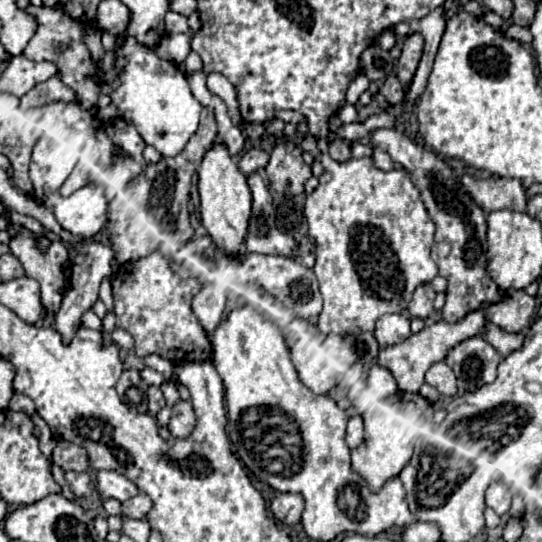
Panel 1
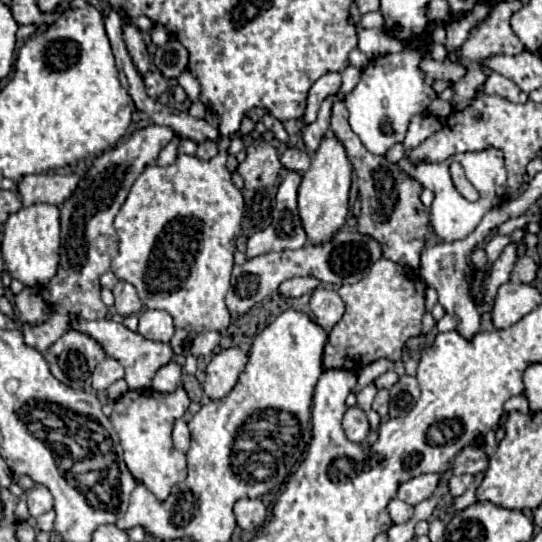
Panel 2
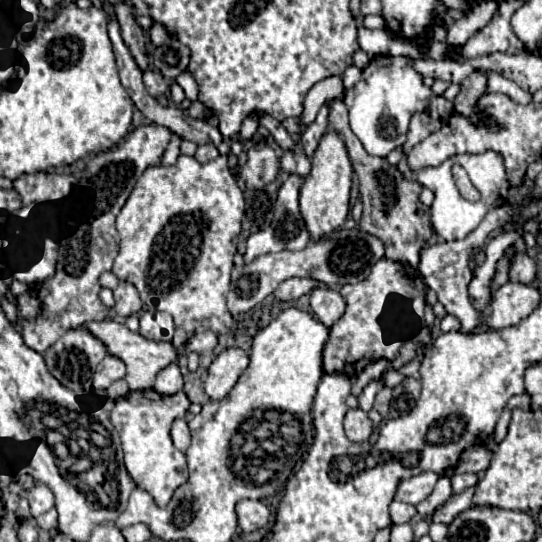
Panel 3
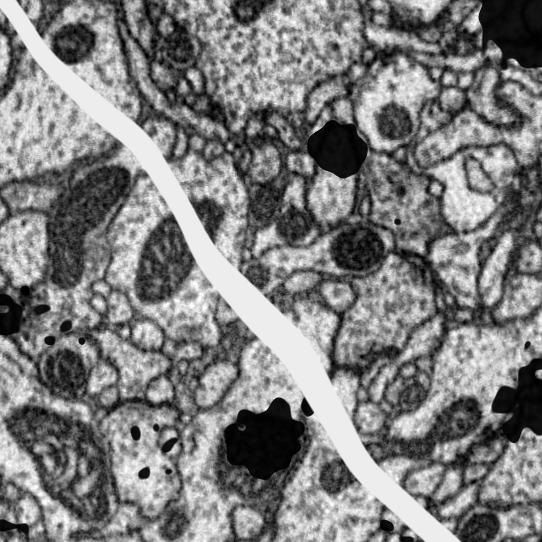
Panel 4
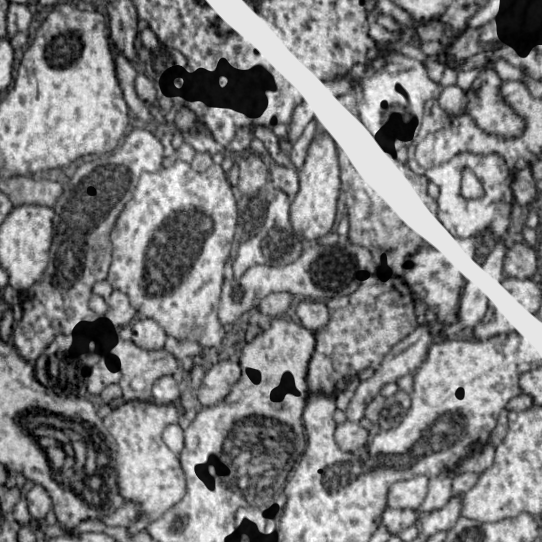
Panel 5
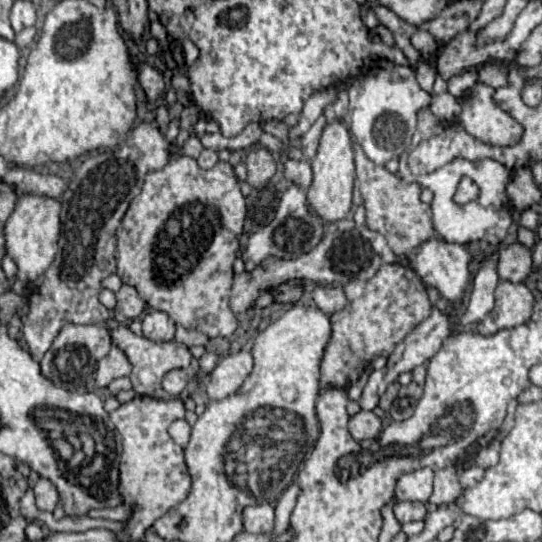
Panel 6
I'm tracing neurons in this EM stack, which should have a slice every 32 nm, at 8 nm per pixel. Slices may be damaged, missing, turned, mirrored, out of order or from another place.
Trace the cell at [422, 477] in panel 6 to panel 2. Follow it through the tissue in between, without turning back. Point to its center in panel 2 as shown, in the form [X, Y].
[422, 487]

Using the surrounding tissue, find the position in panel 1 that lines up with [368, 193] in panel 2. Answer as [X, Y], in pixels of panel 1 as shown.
[179, 197]

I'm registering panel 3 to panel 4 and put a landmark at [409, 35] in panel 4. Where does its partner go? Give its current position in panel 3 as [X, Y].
[402, 41]

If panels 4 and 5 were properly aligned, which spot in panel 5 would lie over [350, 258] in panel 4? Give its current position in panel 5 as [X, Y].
[325, 279]

